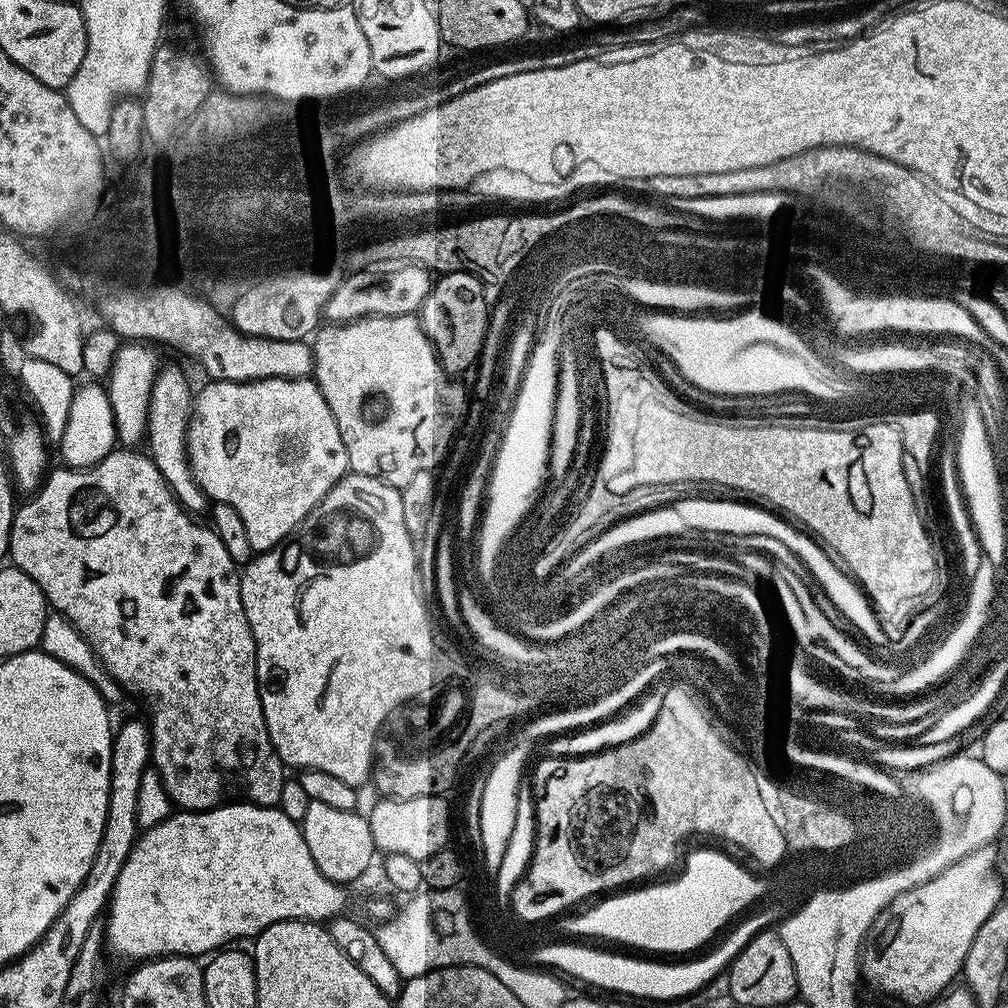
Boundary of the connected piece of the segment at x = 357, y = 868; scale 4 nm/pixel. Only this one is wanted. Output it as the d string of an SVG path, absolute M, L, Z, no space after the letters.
M312 800L306 809L302 831L306 846L310 846L310 858L314 858L314 866L318 866L326 878L341 886L348 886L351 880L358 879L371 866L372 859L378 856L368 817L359 811L334 810L334 806Z

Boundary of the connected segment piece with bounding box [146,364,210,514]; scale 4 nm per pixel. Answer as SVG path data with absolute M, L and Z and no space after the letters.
M174 364L159 369L152 383L148 399L148 430L146 433L147 455L158 466L162 478L166 478L168 489L176 496L189 514L207 513L210 508L208 495L200 487L196 473L192 471L192 462L188 454L188 423L192 417L194 387L188 376Z

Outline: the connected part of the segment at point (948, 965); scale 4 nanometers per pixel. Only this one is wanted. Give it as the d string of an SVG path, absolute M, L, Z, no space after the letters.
M992 846L974 850L933 880L925 879L908 892L910 898L904 898L900 914L882 938L878 958L862 958L860 974L863 983L901 1005L928 1006L957 983L966 954L970 954L970 942L974 942L982 922L1005 899L1004 884L996 873L996 852Z

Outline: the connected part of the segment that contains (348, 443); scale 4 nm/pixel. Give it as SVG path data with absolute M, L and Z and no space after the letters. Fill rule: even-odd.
M415 315L411 316L364 316L361 320L349 320L347 324L336 324L335 326L321 327L315 333L314 339L311 341L312 357L314 358L314 366L312 371L316 385L322 390L322 398L326 398L326 406L330 406L330 414L334 414L334 422L338 422L338 434L342 434L342 446L346 446L346 458L348 459L348 467L355 475L369 476L370 478L378 478L382 482L386 482L390 486L402 489L406 486L406 482L414 479L414 474L419 474L421 470L432 472L447 457L453 443L454 437L457 435L458 429L462 424L462 417L466 412L466 399L464 400L464 392L455 384L453 377L444 371L444 365L436 357L436 348L429 340L421 326L419 319ZM371 396L381 396L384 404L388 407L388 413L381 420L368 421L368 416L364 413L364 403Z

